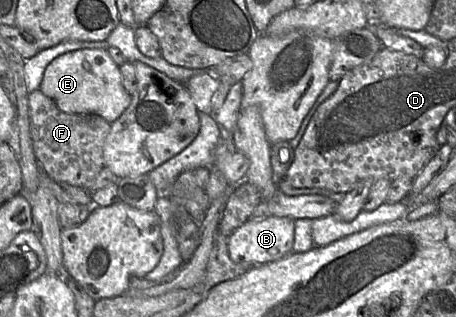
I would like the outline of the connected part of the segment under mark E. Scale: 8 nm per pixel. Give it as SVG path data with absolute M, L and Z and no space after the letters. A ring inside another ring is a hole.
M80 49L55 58L45 69L40 91L67 113L95 114L109 124L118 119L131 103L117 65L105 49Z

